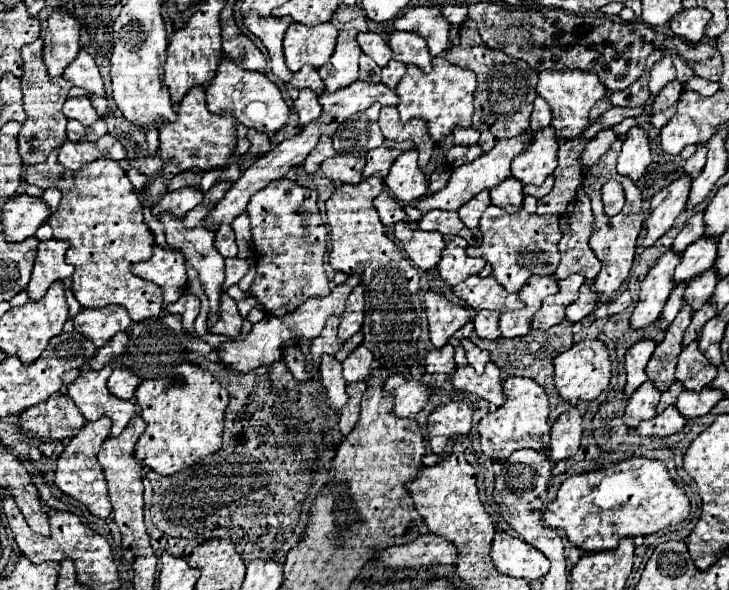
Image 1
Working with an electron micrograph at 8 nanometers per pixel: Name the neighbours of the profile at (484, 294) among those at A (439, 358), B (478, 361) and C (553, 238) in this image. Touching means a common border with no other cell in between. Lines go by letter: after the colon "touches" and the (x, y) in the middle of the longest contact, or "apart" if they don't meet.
A: apart
B: apart
C: touches (502, 285)

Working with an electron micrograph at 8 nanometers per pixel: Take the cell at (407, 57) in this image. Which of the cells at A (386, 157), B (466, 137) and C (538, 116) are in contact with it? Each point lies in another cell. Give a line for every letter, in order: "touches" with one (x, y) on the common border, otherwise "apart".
A: apart
B: apart
C: apart

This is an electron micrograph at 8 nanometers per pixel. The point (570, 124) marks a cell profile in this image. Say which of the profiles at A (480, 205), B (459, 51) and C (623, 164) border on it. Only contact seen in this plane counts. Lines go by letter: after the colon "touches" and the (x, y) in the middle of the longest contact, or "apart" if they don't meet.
A: apart
B: touches (536, 84)
C: apart

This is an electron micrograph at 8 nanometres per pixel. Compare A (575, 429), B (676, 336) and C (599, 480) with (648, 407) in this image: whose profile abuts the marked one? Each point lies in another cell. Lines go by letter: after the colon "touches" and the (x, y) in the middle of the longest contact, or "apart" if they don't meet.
A: apart
B: touches (654, 384)
C: apart

